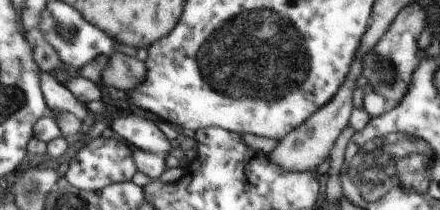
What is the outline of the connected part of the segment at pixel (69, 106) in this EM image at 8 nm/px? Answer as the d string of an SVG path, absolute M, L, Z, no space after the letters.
M42 71L39 78L41 78L43 98L45 98L49 110L53 112L52 117L55 120L60 112L71 112L81 121L86 117L86 106L77 101L70 91L59 84L53 76Z

